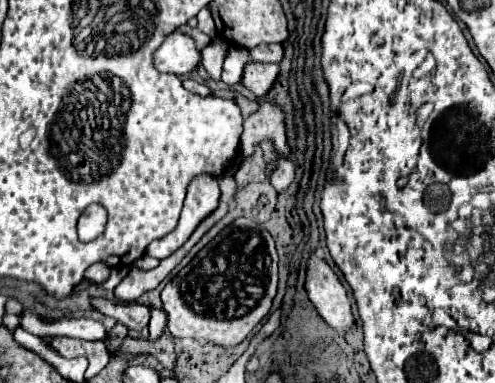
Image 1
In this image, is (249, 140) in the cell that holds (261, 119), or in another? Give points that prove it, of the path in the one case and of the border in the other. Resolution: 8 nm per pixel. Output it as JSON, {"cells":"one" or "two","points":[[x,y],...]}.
{"cells":"one","points":[[260,131]]}

